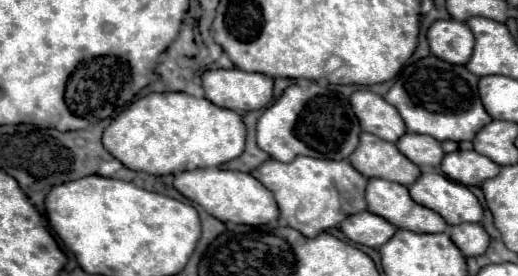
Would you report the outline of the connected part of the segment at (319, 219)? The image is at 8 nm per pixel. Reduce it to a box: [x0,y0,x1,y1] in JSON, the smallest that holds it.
[255,156,367,238]

